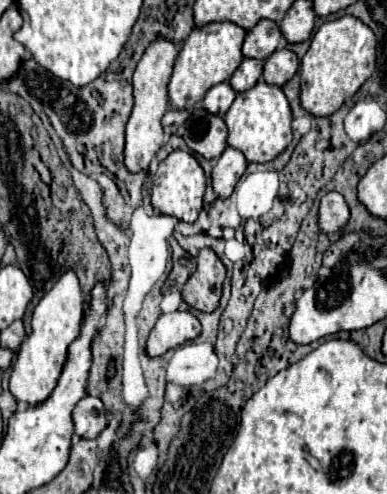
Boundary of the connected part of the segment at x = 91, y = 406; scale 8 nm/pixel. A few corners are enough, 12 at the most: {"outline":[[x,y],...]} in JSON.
{"outline":[[84,396],[72,412],[74,432],[96,438],[108,422],[102,400]]}

